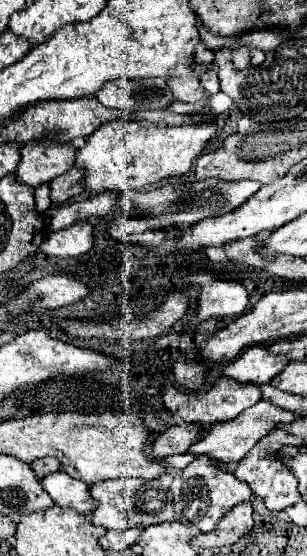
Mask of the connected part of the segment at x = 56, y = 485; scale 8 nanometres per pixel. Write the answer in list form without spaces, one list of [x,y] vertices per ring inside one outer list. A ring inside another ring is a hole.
[[[65,472],[49,474],[41,480],[41,484],[57,506],[71,506],[79,514],[89,514],[93,512],[93,508],[97,508],[97,500],[91,498],[89,486],[81,480],[71,478]]]

